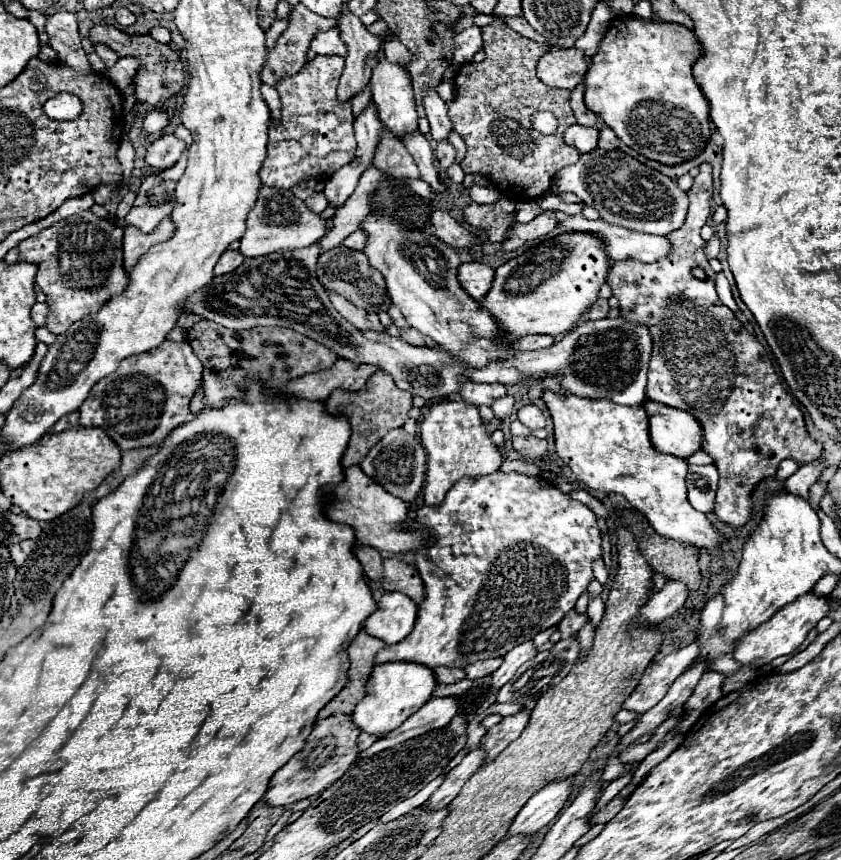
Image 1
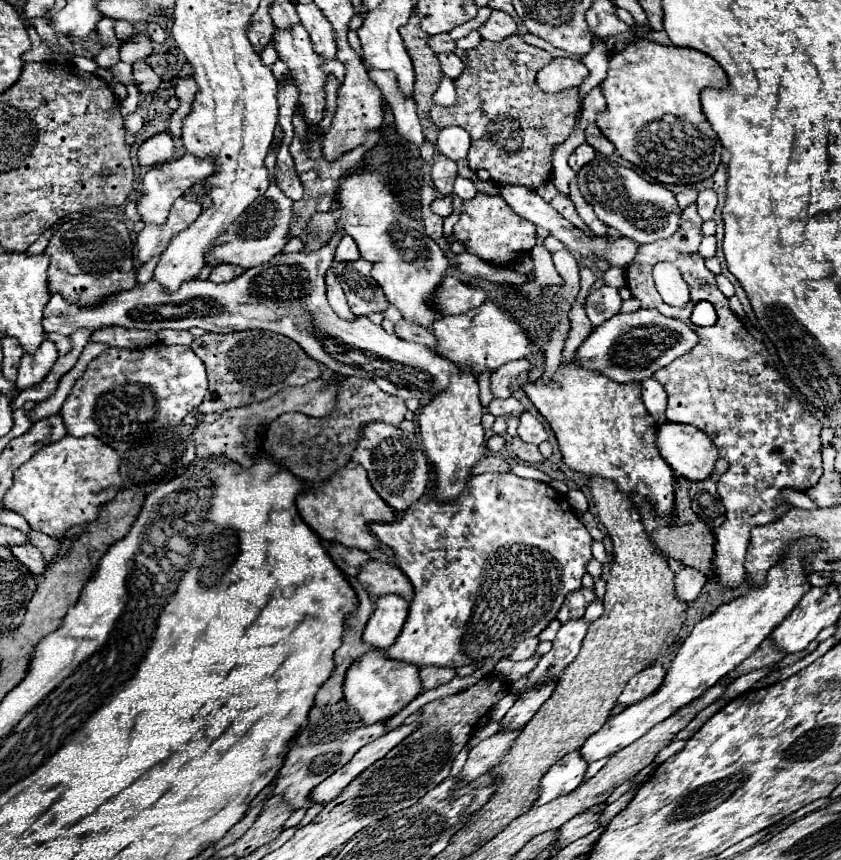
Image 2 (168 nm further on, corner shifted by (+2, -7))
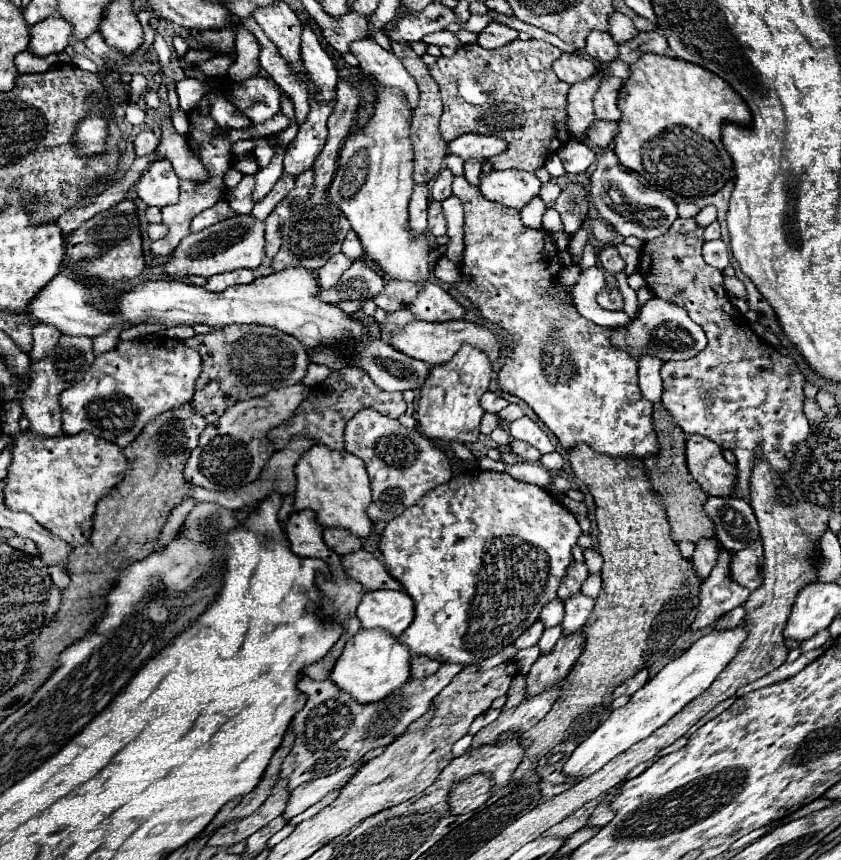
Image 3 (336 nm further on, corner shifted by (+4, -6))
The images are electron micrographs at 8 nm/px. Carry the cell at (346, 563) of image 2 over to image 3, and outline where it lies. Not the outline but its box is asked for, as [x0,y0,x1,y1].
[324,528,362,556]

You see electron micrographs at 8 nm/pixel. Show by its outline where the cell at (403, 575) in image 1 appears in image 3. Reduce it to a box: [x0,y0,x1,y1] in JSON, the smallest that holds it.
[342,550,402,592]

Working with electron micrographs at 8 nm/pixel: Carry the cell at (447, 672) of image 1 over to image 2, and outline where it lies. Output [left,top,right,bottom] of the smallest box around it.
[420,667,456,691]

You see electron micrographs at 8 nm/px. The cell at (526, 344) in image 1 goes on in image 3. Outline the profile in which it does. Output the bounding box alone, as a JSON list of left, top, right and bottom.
[480,390,508,414]

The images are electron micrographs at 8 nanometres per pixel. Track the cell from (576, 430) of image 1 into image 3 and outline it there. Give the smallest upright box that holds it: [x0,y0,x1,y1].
[452,176,658,460]

